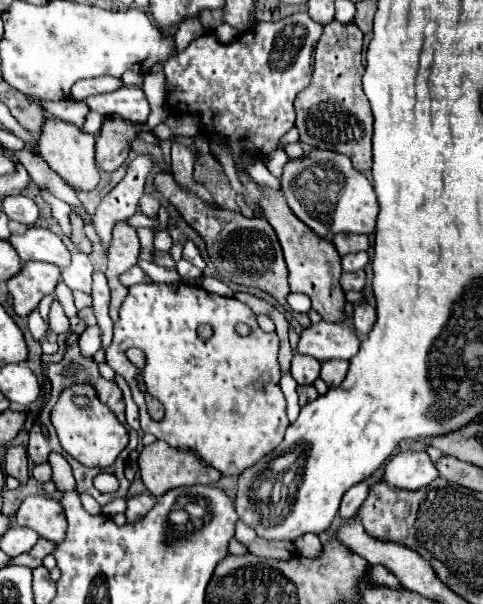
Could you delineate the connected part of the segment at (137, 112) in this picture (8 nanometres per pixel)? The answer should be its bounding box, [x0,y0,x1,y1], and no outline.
[84,86,150,122]

